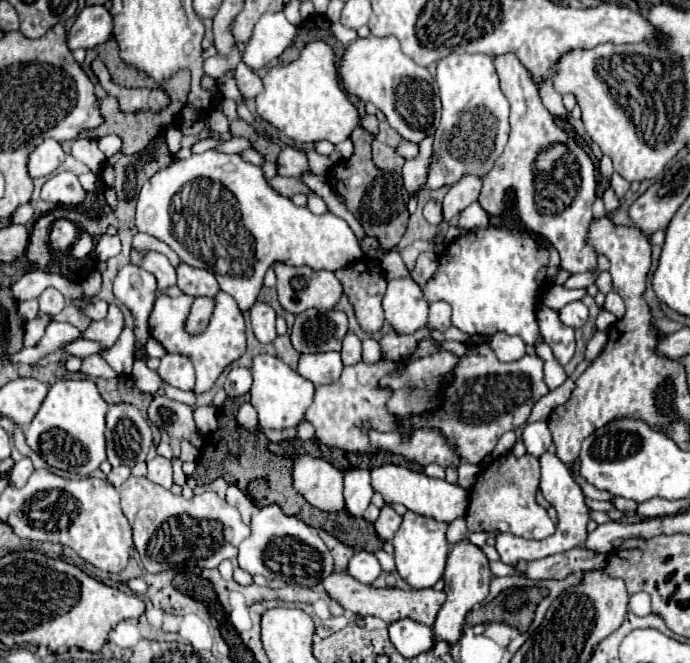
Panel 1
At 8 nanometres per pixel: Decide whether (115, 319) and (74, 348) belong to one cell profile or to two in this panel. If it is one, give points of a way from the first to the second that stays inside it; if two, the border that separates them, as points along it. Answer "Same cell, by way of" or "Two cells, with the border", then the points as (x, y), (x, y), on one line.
Two cells, with the border (82, 338), (97, 341), (98, 343), (105, 345), (107, 348)

